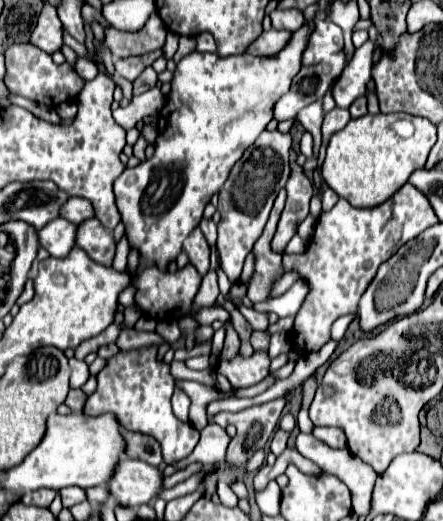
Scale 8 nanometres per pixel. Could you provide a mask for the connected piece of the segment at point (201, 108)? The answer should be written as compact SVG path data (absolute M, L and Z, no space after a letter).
M306 22L298 32L294 32L290 44L272 58L252 54L220 58L218 54L192 52L180 60L174 72L172 92L158 114L158 138L154 142L154 156L134 168L126 168L114 182L116 204L122 222L126 224L128 242L130 246L138 248L142 256L154 260L156 266L166 268L166 264L178 256L182 242L190 236L194 226L200 224L204 206L210 196L222 188L234 162L250 144L254 144L258 134L272 120L272 108L276 100L288 92L292 78L300 70L300 58L306 48L306 36L310 36L310 28L314 28L314 22Z

